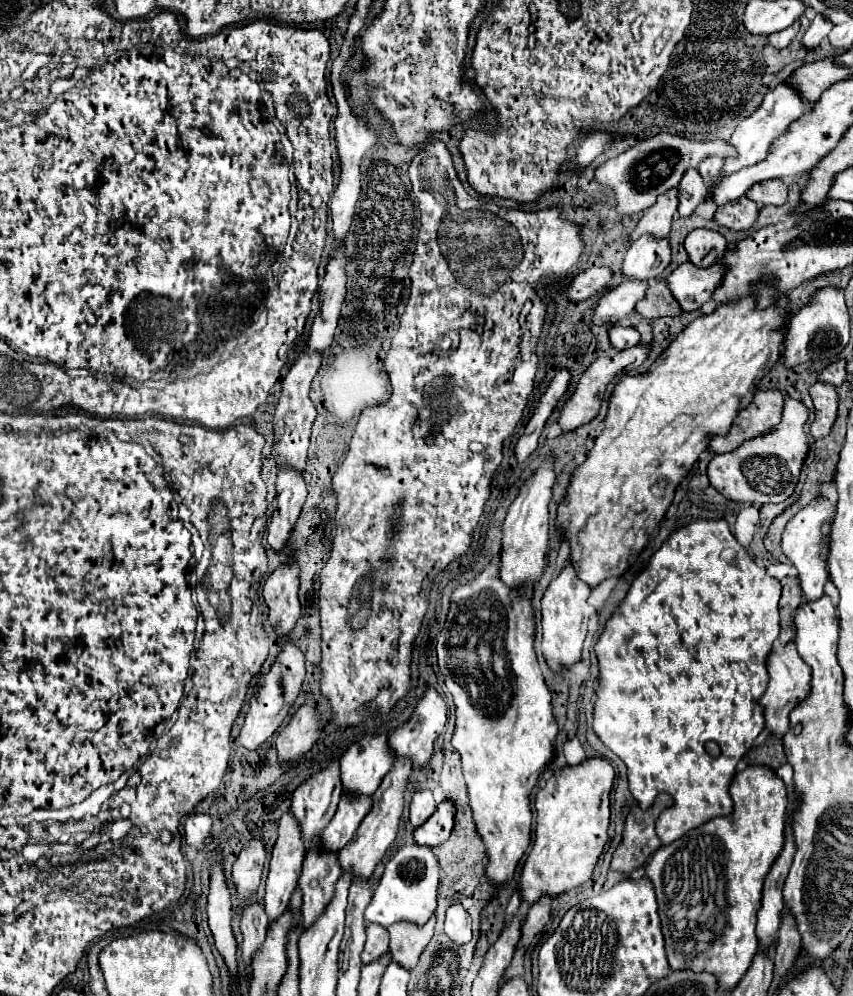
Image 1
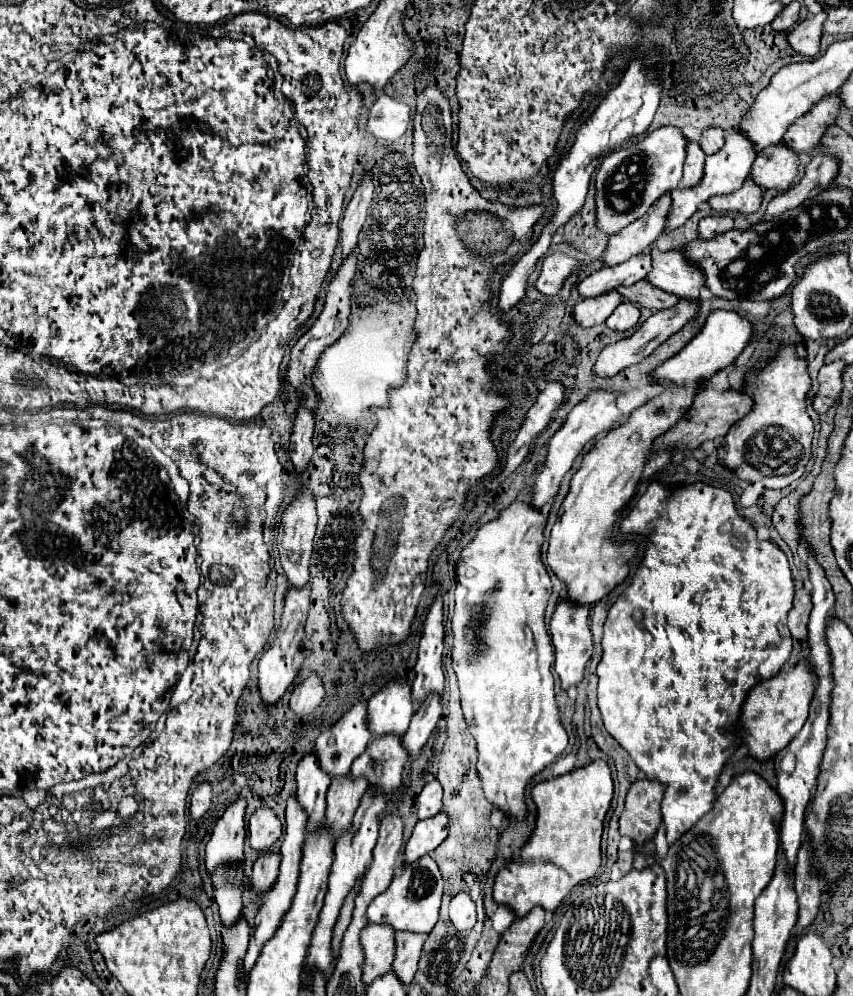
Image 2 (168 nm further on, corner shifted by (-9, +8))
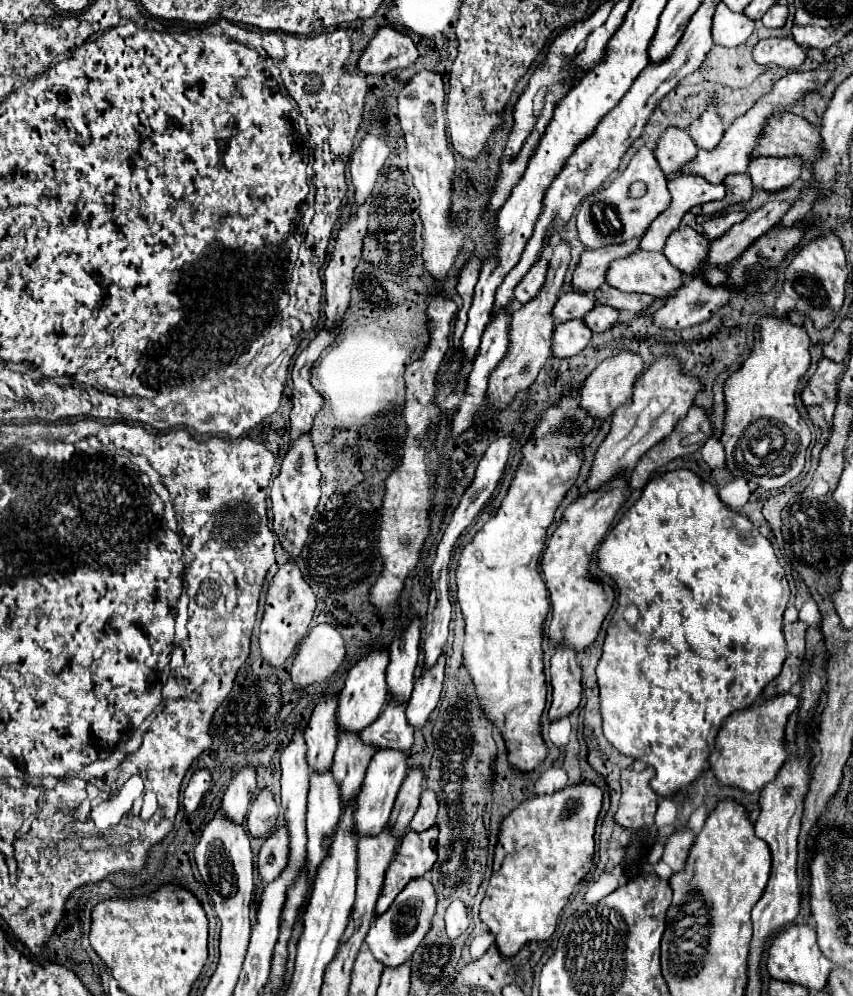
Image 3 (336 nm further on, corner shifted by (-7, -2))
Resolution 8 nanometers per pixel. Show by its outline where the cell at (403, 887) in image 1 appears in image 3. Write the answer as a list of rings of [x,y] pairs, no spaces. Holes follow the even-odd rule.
[[[424,877],[410,881],[404,887],[404,891],[394,899],[392,907],[386,913],[374,917],[370,925],[366,943],[374,959],[380,961],[384,967],[398,967],[404,961],[408,961],[412,953],[416,951],[416,947],[420,945],[420,941],[424,939],[424,935],[428,933],[434,911],[436,911],[436,893],[434,893],[432,883],[426,881]]]

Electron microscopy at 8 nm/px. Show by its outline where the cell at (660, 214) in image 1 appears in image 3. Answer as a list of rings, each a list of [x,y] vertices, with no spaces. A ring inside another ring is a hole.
[[[632,239],[632,243],[622,243],[620,247],[604,247],[600,251],[584,251],[574,275],[572,275],[572,291],[576,293],[594,293],[604,283],[604,271],[612,259],[620,259],[638,249],[640,239]]]

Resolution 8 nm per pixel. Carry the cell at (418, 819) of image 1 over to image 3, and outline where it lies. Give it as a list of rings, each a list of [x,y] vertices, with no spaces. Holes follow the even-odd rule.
[[[424,789],[422,797],[420,797],[420,807],[416,811],[416,815],[410,821],[410,829],[412,831],[426,831],[436,823],[436,813],[438,813],[438,799],[436,793],[430,789]]]

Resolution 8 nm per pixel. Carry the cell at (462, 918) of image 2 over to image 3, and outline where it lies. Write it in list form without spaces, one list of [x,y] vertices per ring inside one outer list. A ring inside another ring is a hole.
[[[452,901],[446,909],[446,933],[450,939],[460,937],[468,929],[468,911],[462,901]]]

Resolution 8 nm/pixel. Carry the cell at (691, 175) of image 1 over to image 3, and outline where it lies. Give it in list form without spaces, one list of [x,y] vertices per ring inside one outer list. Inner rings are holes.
[[[668,127],[658,137],[654,155],[656,155],[660,169],[670,179],[676,175],[676,167],[680,167],[680,163],[688,163],[688,159],[692,159],[692,155],[696,155],[696,151],[698,151],[698,147],[692,141],[692,137],[688,135],[688,131],[678,129],[678,127]]]

